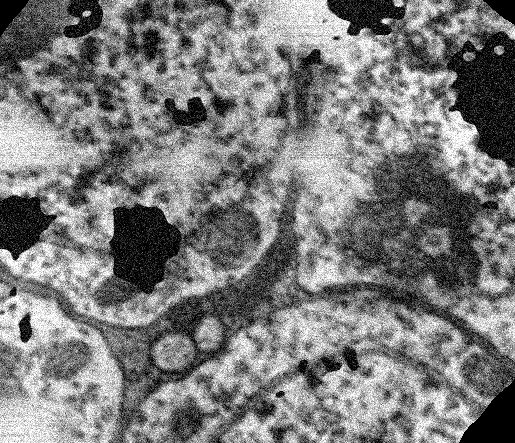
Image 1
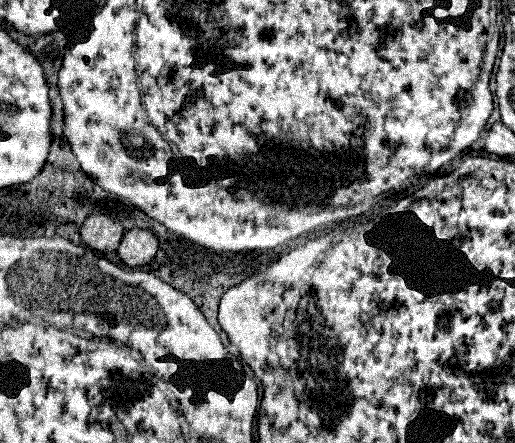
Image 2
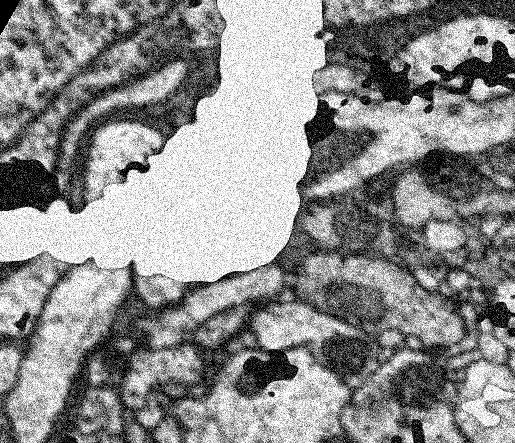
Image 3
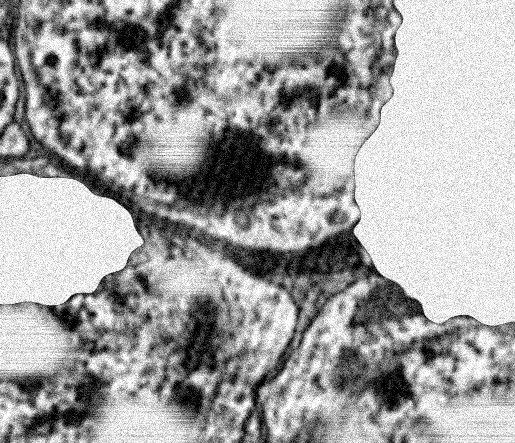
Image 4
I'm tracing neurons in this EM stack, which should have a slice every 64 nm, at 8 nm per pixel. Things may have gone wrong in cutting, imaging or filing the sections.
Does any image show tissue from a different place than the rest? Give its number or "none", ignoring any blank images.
3

